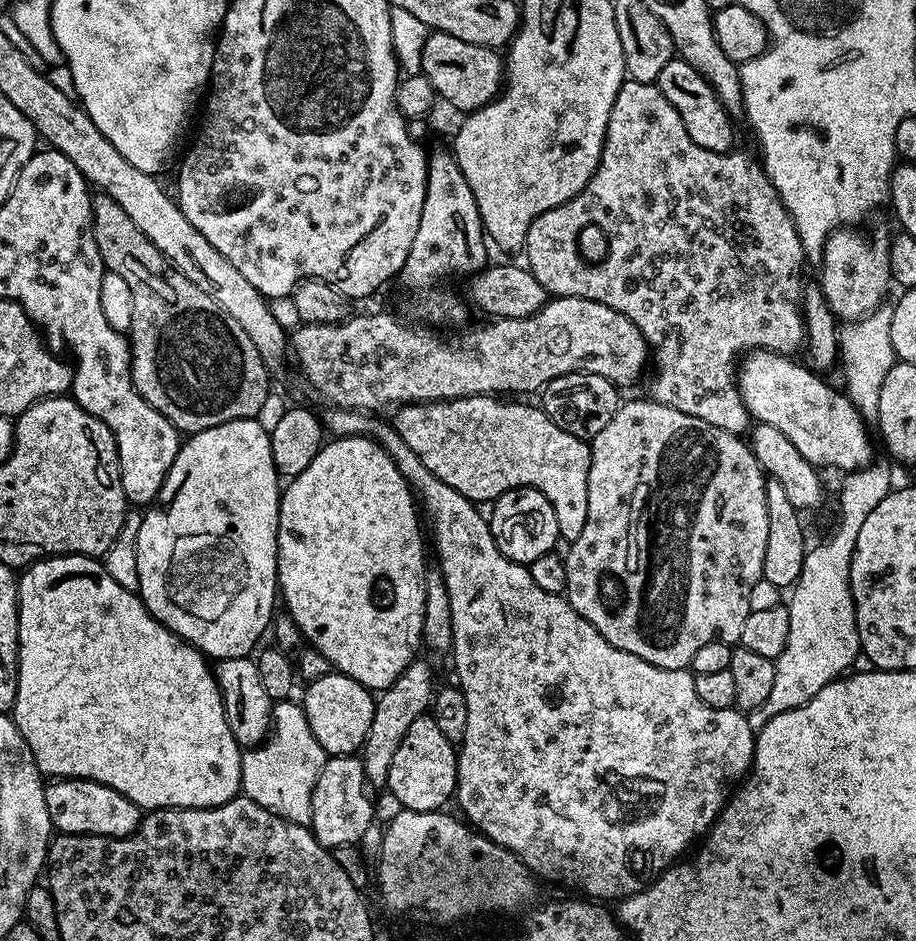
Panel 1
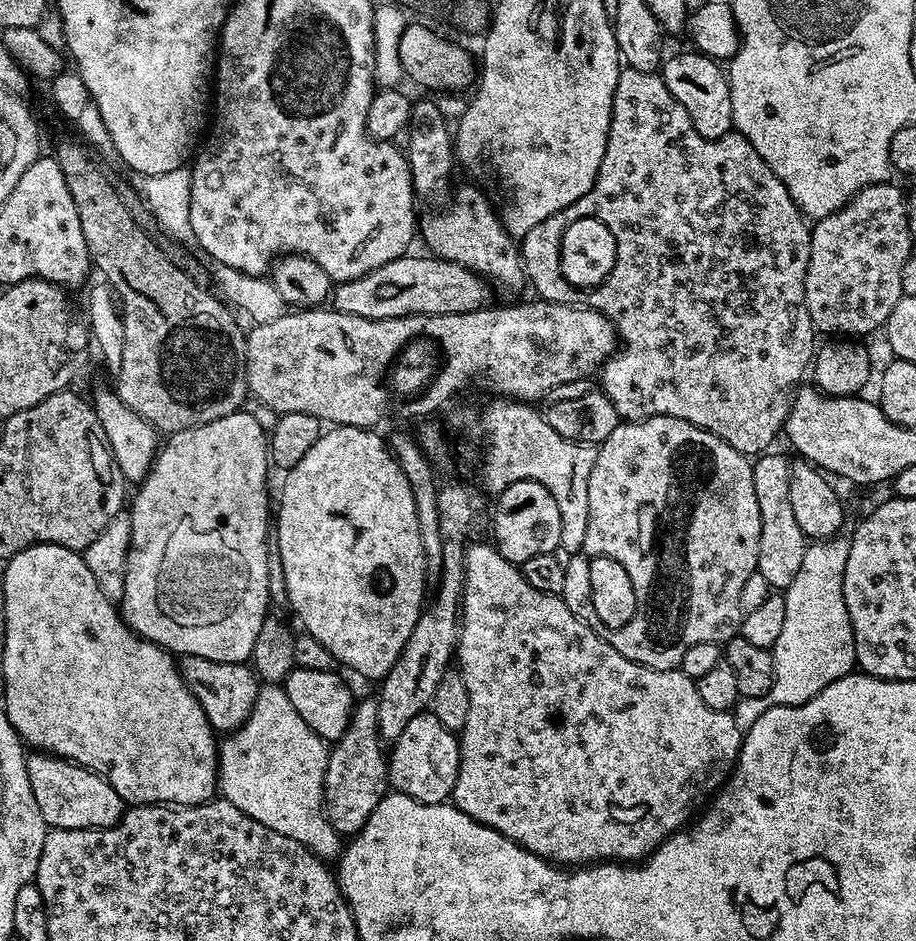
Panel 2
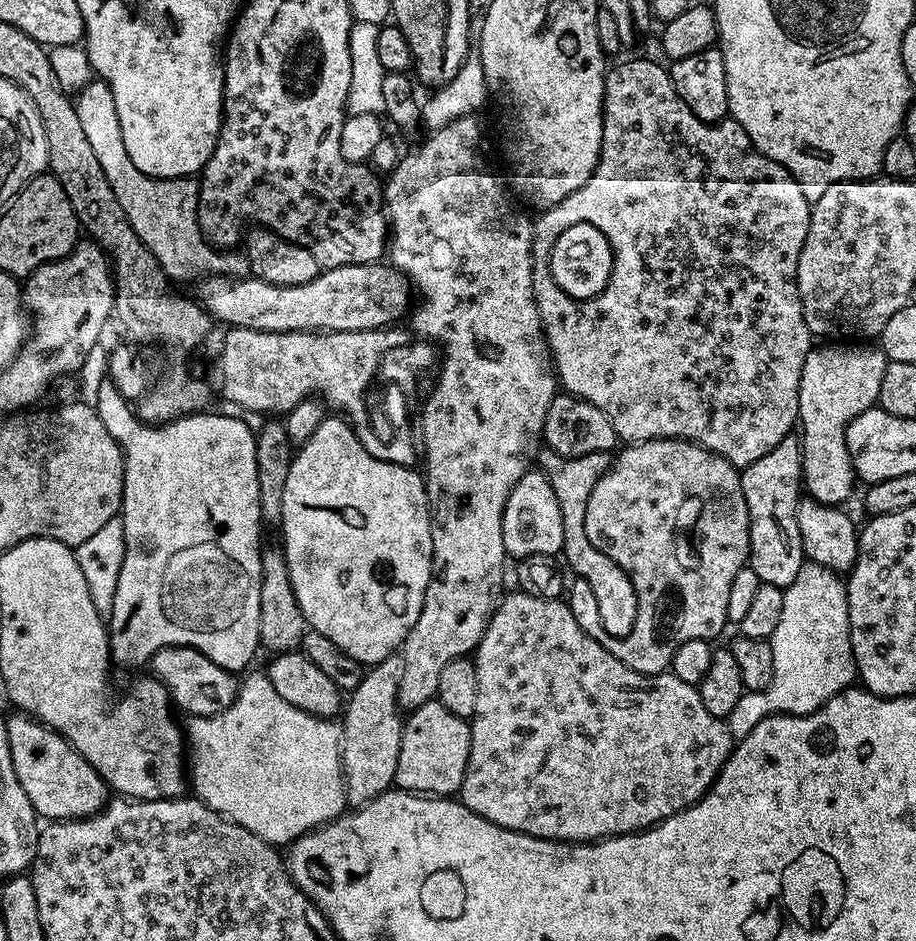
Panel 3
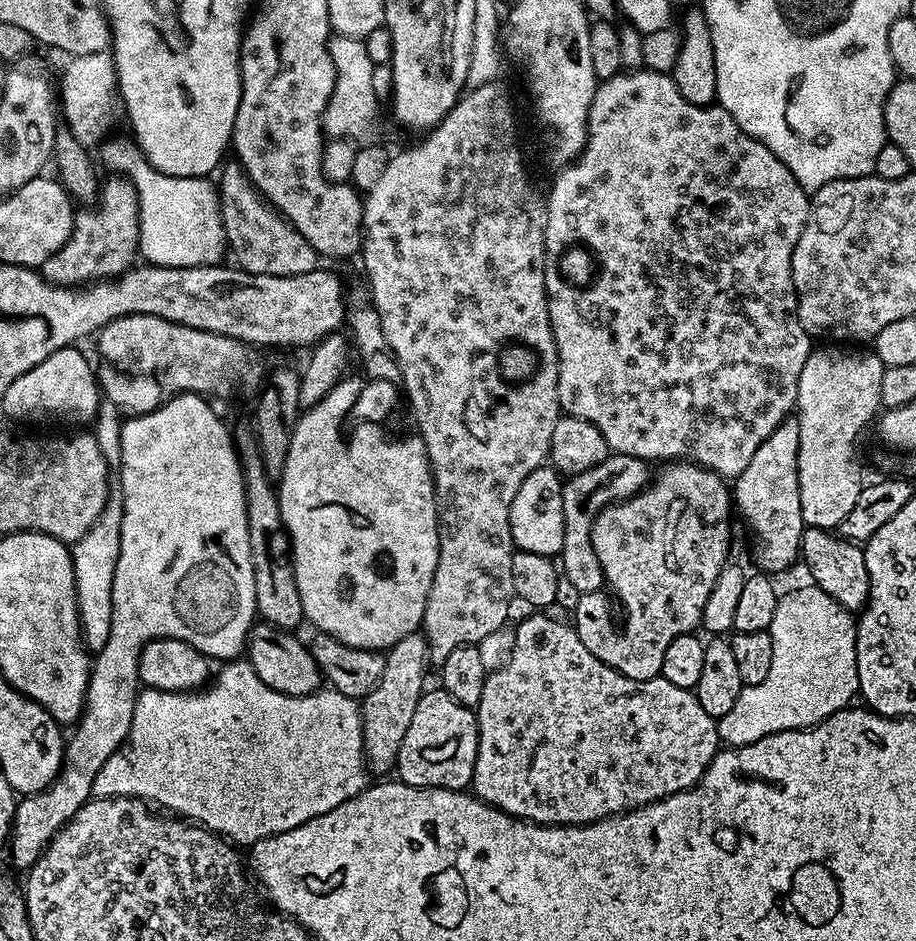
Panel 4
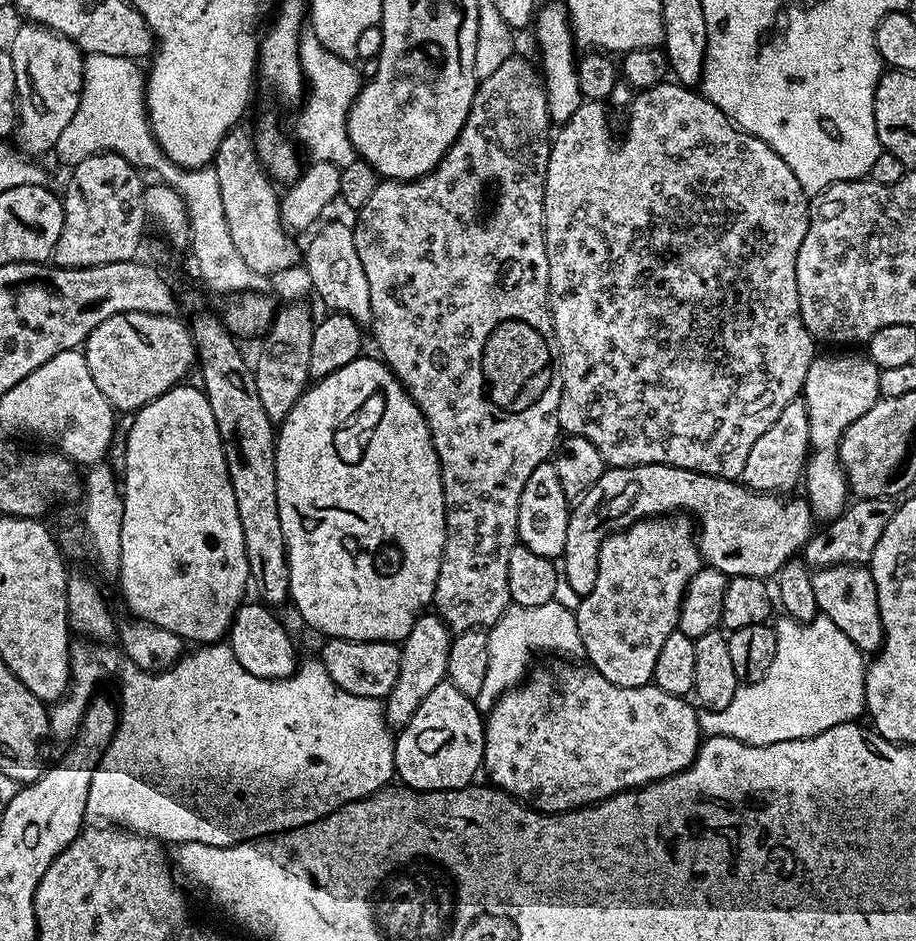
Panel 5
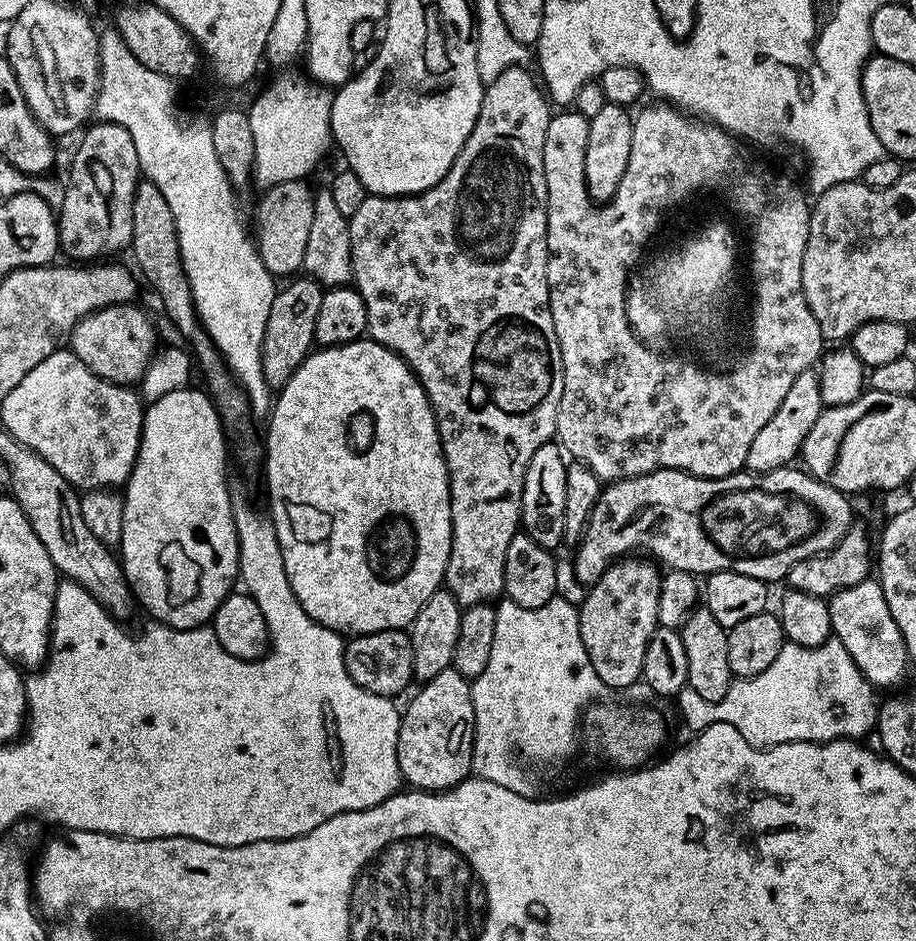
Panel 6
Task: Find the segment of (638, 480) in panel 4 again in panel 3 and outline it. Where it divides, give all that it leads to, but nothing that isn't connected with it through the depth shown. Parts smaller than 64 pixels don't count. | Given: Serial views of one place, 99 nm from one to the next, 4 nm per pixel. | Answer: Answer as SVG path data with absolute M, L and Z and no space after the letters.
M541 451L539 467L547 476L550 486L554 486L554 494L558 498L558 506L562 510L562 530L564 531L564 546L562 560L570 569L573 577L585 580L594 593L594 602L598 602L598 618L602 630L614 638L626 638L630 630L634 630L634 622L638 618L636 595L632 583L626 578L621 578L622 573L613 560L606 558L602 550L598 550L586 538L586 502L590 502L590 490L606 474L612 465L613 457L607 452L582 454L578 458L566 458L553 452Z

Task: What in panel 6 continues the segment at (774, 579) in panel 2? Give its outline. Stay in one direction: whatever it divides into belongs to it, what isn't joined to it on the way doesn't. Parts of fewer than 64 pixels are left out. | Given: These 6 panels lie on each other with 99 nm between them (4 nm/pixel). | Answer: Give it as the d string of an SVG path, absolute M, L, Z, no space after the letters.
M816 370L798 374L790 386L786 398L782 398L782 406L774 410L774 418L758 430L758 435L750 445L750 454L746 454L744 468L749 472L769 472L779 468L789 467L799 457L802 442L806 442L806 434L814 430L814 422L818 422L820 413L826 405L820 389L820 375Z

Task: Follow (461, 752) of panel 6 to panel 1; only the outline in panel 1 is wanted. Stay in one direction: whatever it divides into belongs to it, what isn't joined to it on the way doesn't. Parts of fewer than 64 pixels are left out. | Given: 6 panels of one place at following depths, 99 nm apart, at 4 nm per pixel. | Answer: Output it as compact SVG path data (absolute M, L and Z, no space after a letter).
M431 714L414 718L410 730L398 745L394 753L394 763L390 766L390 774L386 787L392 791L394 799L400 803L401 809L409 812L435 812L445 807L447 800L453 799L456 790L456 758L458 752L438 730Z

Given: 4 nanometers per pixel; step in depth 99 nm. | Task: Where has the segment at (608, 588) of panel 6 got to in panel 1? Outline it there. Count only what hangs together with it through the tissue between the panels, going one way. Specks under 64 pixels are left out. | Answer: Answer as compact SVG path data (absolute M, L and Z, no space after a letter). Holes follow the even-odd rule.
M625 399L620 409L606 422L603 430L592 437L590 447L590 478L588 479L588 505L586 506L586 526L582 526L582 534L567 545L568 552L564 556L566 566L566 590L563 595L568 604L606 638L618 650L626 650L646 662L659 668L688 668L694 654L706 646L706 642L722 642L735 645L742 634L742 626L752 613L750 610L750 590L759 582L764 574L766 562L766 534L770 531L770 518L766 518L766 473L756 460L756 455L747 443L744 444L739 435L726 430L718 430L718 426L710 426L710 422L702 422L702 418L694 418L694 414L682 414L682 410L674 410L674 406L659 404L656 400ZM606 579L617 581L622 589L622 599L617 612L611 612L609 601L602 594L602 582Z

